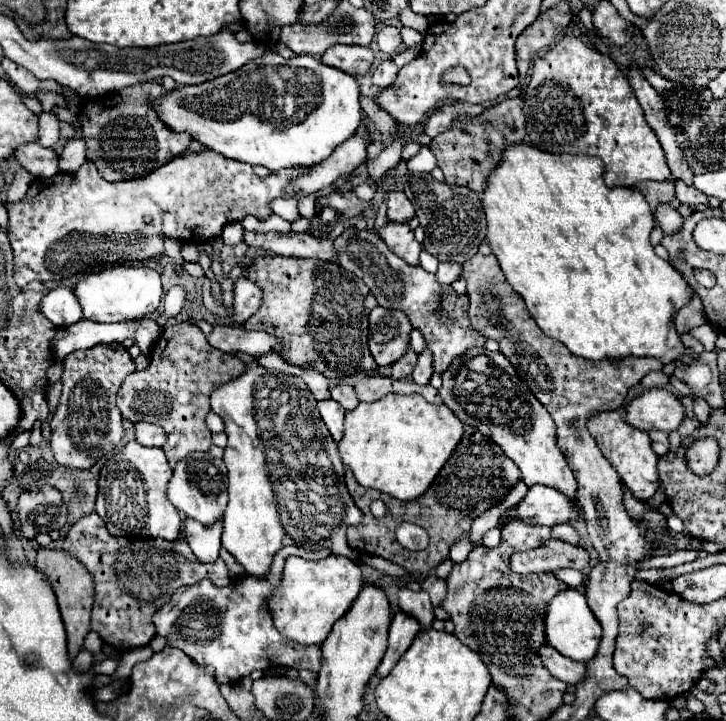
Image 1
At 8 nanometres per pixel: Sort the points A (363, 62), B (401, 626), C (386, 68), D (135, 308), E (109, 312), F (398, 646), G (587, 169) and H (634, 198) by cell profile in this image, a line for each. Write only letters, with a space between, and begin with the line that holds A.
A
B F
C
D E
G H

